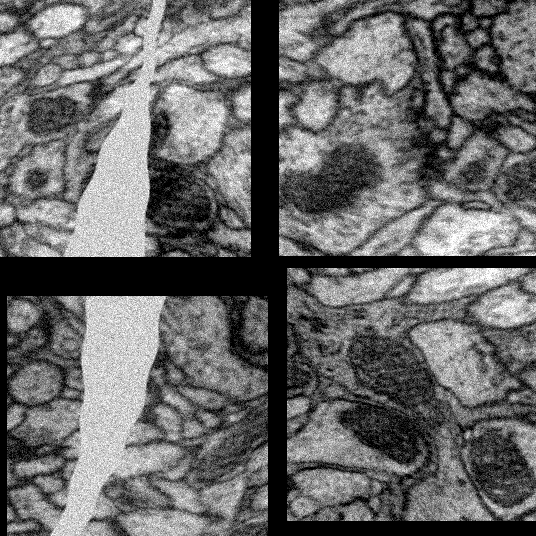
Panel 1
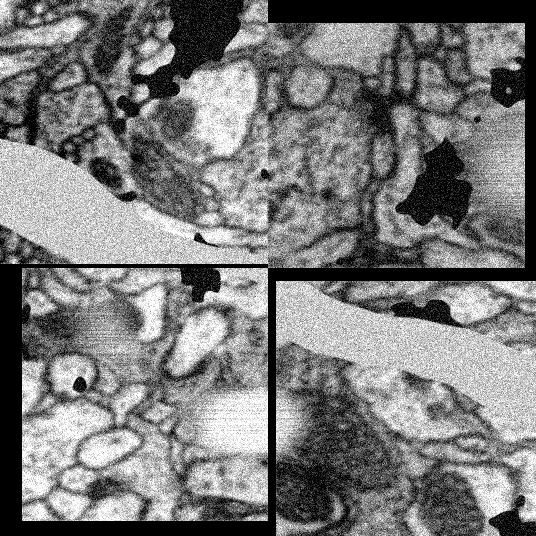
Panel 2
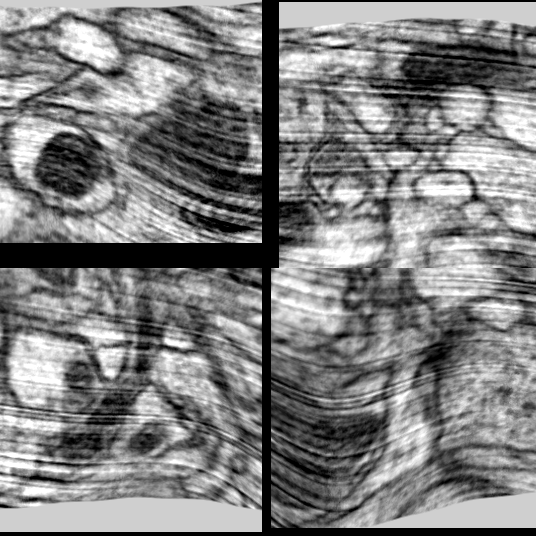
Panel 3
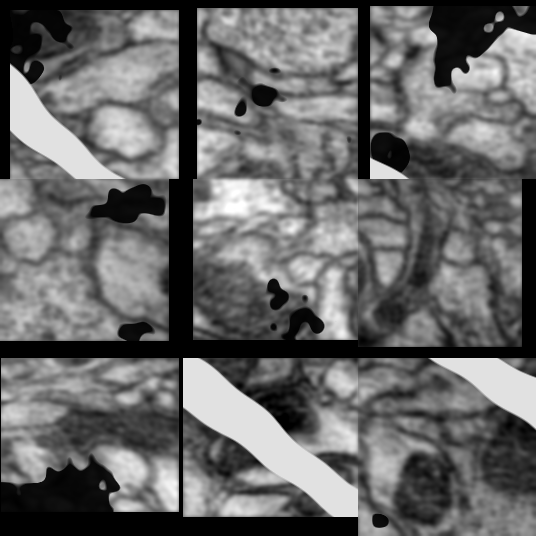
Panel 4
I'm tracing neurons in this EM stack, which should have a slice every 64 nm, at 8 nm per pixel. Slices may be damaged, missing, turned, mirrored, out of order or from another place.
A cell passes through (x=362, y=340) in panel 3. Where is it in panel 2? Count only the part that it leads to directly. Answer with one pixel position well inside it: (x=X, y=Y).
(x=456, y=65)

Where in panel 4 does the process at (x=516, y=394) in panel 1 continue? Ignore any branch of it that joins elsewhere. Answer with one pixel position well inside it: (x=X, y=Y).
(x=430, y=429)

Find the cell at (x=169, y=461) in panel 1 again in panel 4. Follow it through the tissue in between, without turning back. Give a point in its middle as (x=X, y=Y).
(x=474, y=72)

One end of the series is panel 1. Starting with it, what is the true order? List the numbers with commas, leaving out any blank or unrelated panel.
1, 2, 3, 4

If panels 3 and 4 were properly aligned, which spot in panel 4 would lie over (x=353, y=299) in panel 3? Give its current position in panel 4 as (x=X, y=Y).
(x=291, y=187)

